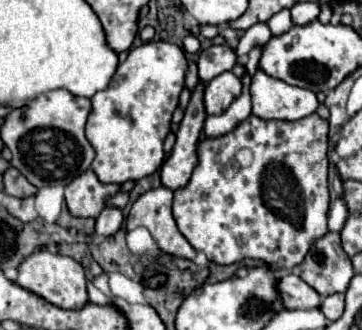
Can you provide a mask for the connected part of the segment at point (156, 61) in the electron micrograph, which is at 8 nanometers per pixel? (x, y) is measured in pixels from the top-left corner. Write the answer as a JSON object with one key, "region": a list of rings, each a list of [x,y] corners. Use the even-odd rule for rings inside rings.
{"region":[[[144,43],[140,47],[130,49],[124,63],[118,65],[110,85],[98,91],[92,97],[92,113],[86,123],[86,137],[96,149],[96,159],[92,161],[92,171],[98,175],[102,183],[124,183],[136,181],[146,175],[152,175],[164,159],[162,143],[170,131],[172,113],[178,107],[180,91],[184,89],[184,71],[186,71],[184,51],[174,43]]]}

